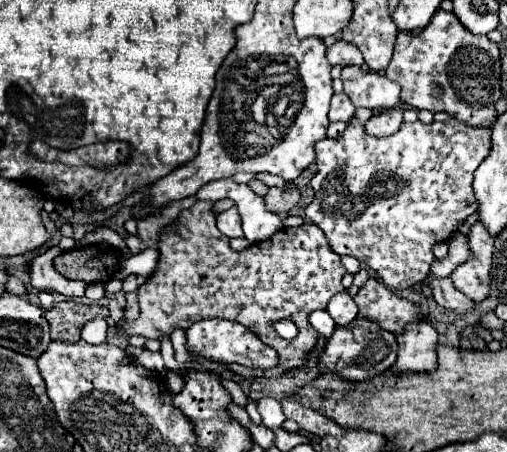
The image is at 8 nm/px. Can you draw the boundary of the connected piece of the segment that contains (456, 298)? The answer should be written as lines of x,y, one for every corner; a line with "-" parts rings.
427,276
425,280
413,284
409,290
421,294
425,286
431,288
433,298
439,302
439,306
445,306
445,308
455,310
455,312
465,312
465,310
473,308
473,302
453,286
451,278
439,278
439,276
431,278
431,276

